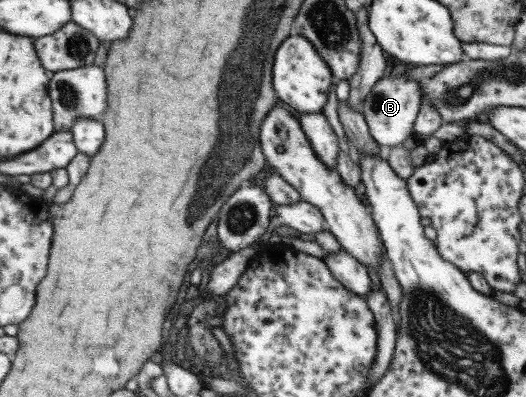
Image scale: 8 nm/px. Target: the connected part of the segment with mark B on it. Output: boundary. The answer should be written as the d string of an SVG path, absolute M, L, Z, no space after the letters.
M387 69L371 86L370 92L362 101L361 113L366 121L369 135L384 148L400 145L407 137L413 136L413 124L420 108L420 87L413 79L403 74L393 75Z

